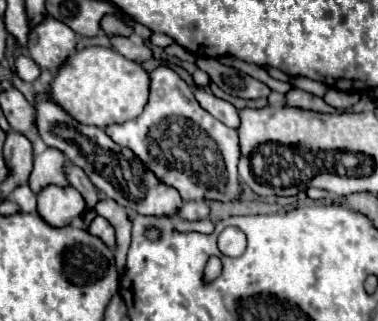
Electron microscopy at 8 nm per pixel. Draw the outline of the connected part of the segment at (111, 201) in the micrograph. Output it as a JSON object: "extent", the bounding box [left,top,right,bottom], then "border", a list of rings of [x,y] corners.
{"extent":[34,95,182,273],"border":[[[38,95],[34,105],[38,111],[36,121],[38,121],[38,131],[40,131],[42,141],[48,147],[58,147],[60,151],[64,151],[64,155],[74,165],[84,169],[84,173],[90,177],[94,187],[106,195],[98,199],[96,213],[106,217],[116,229],[116,265],[118,265],[118,273],[124,273],[126,253],[130,247],[130,229],[132,229],[132,221],[126,209],[140,213],[140,215],[156,215],[156,217],[172,215],[180,209],[182,197],[178,195],[178,191],[174,191],[174,187],[166,187],[166,183],[162,183],[130,149],[116,145],[104,133],[104,129],[78,123],[76,119],[66,115],[66,111],[62,111],[58,105],[54,105],[46,95]]]}

